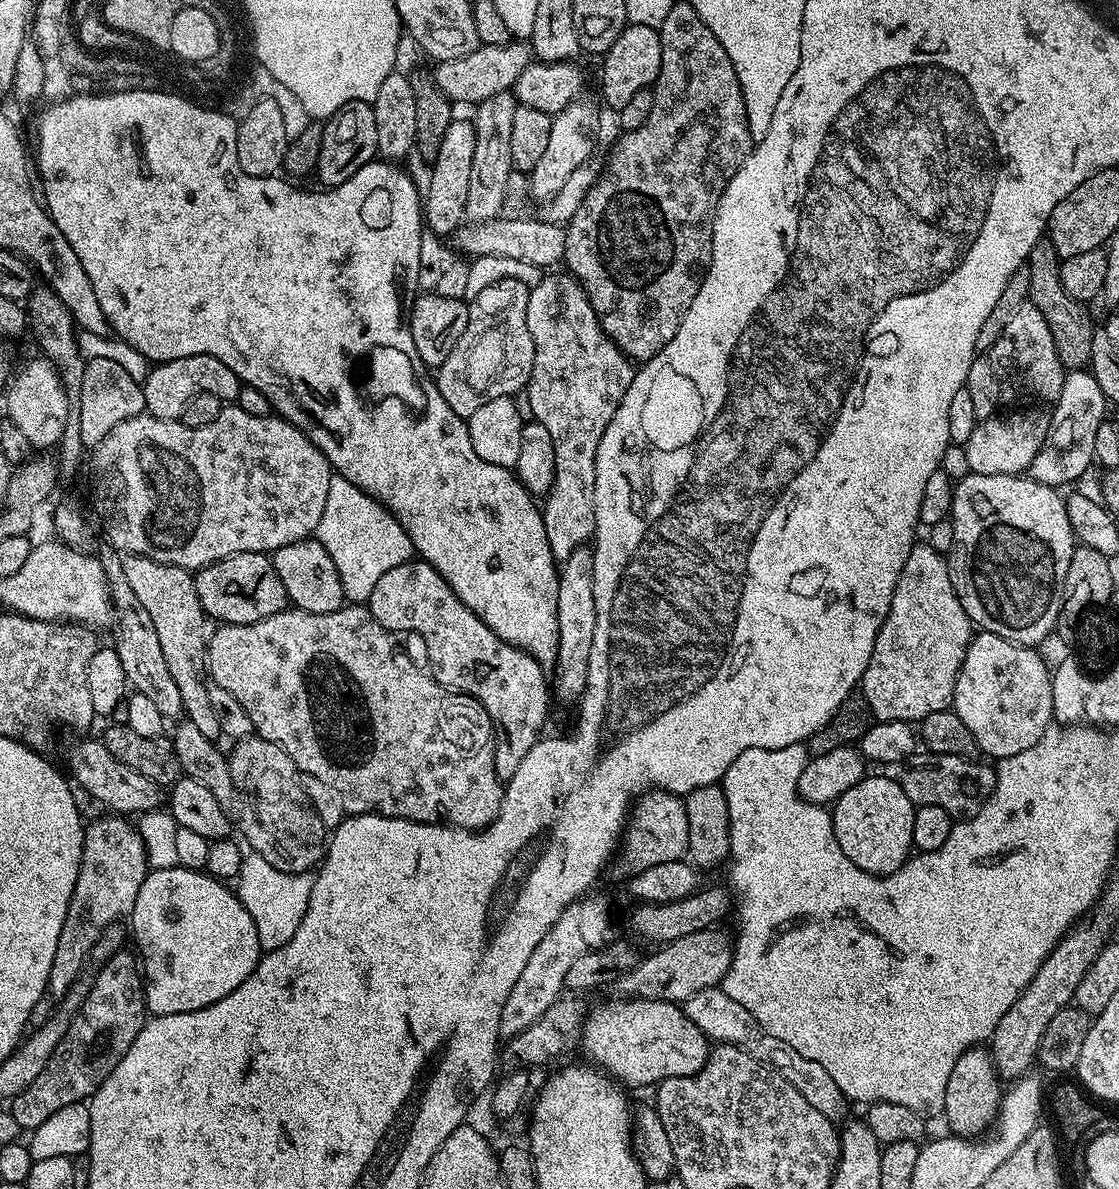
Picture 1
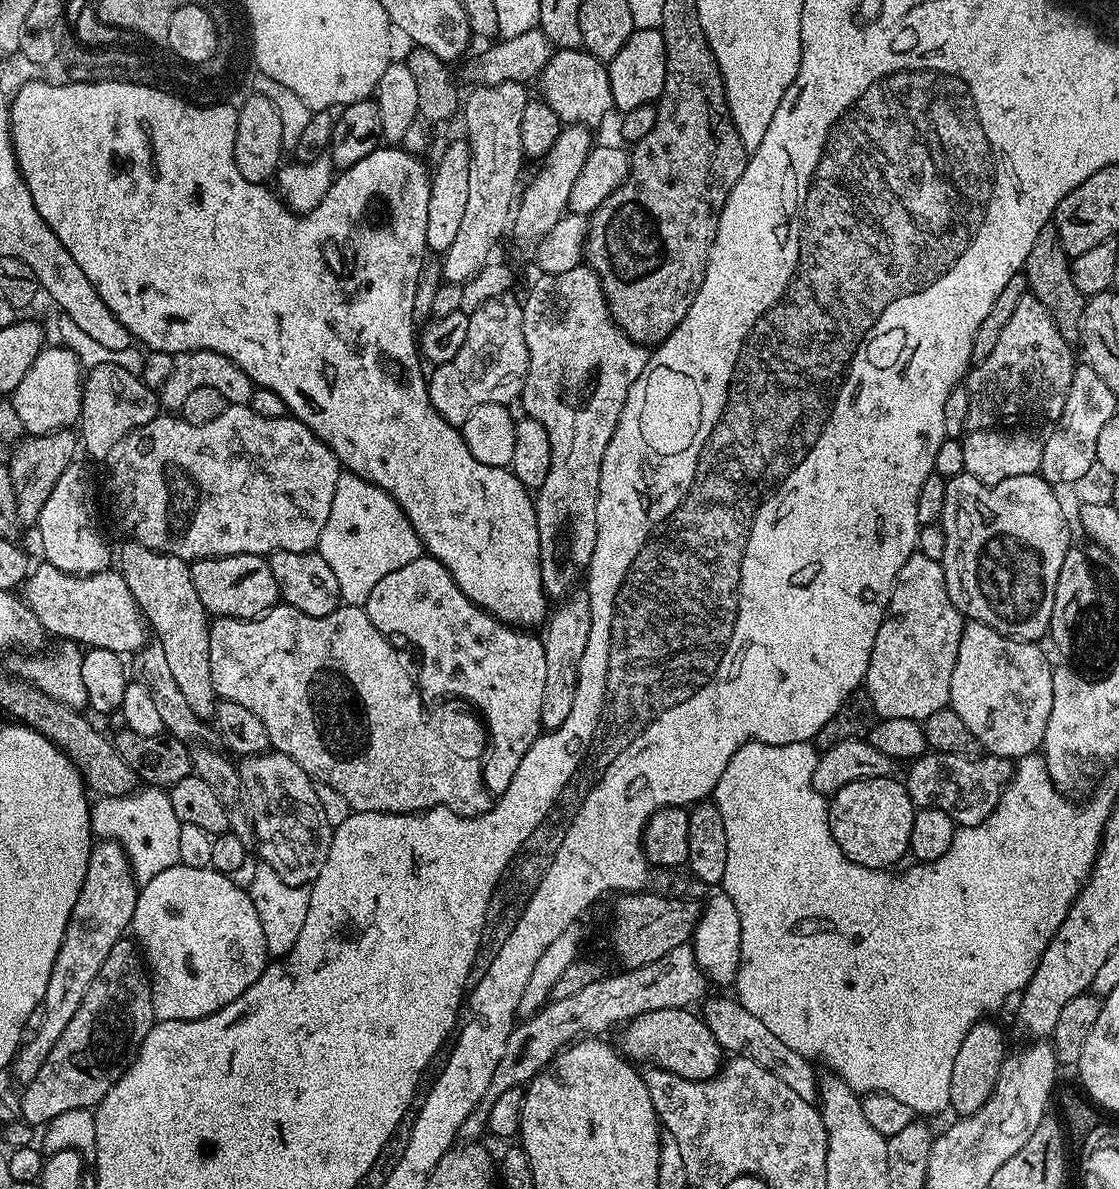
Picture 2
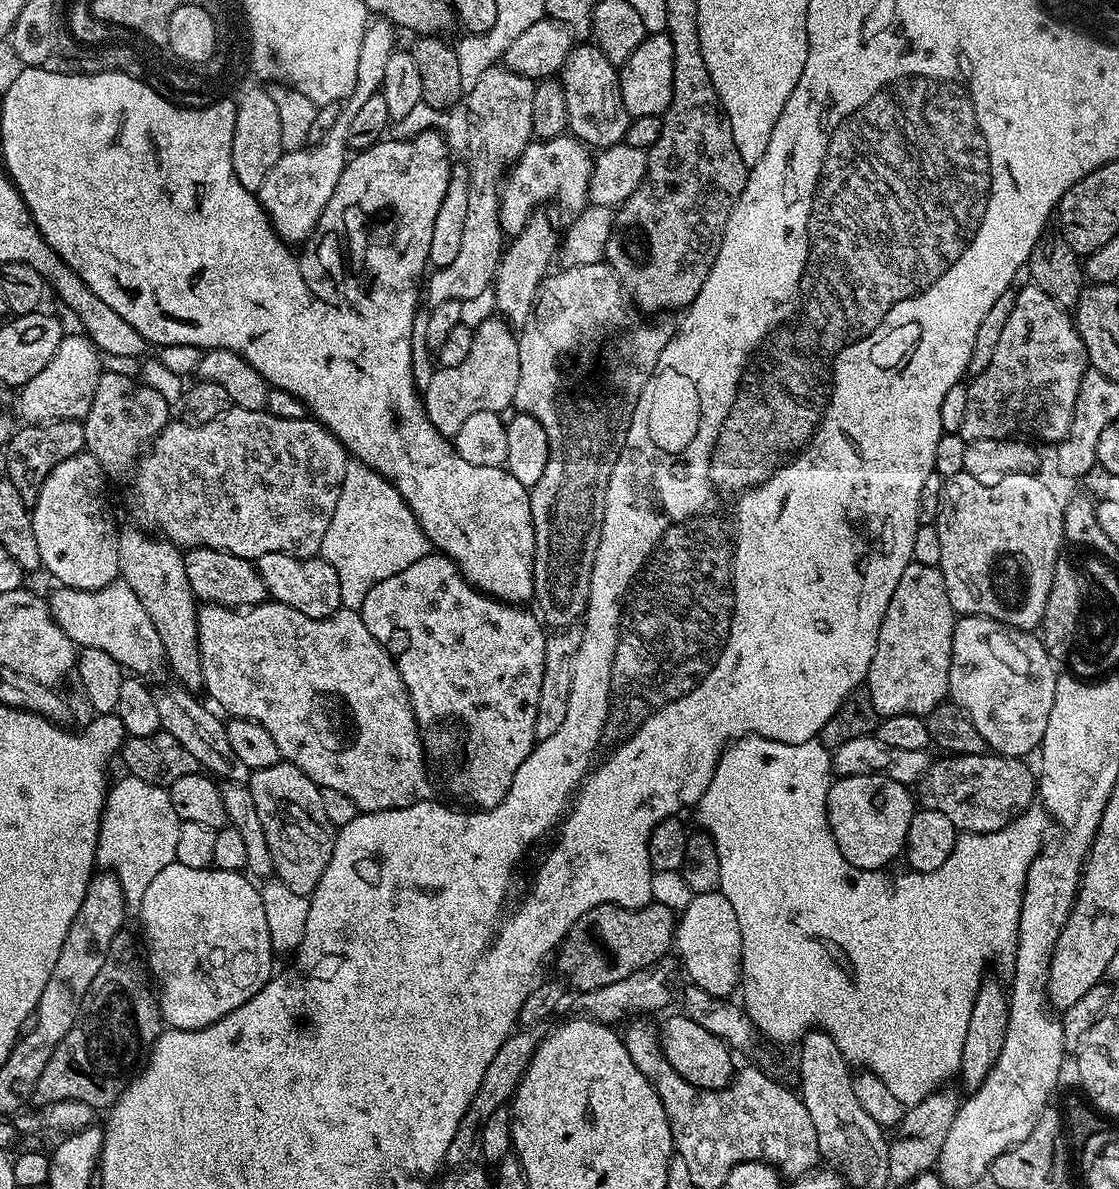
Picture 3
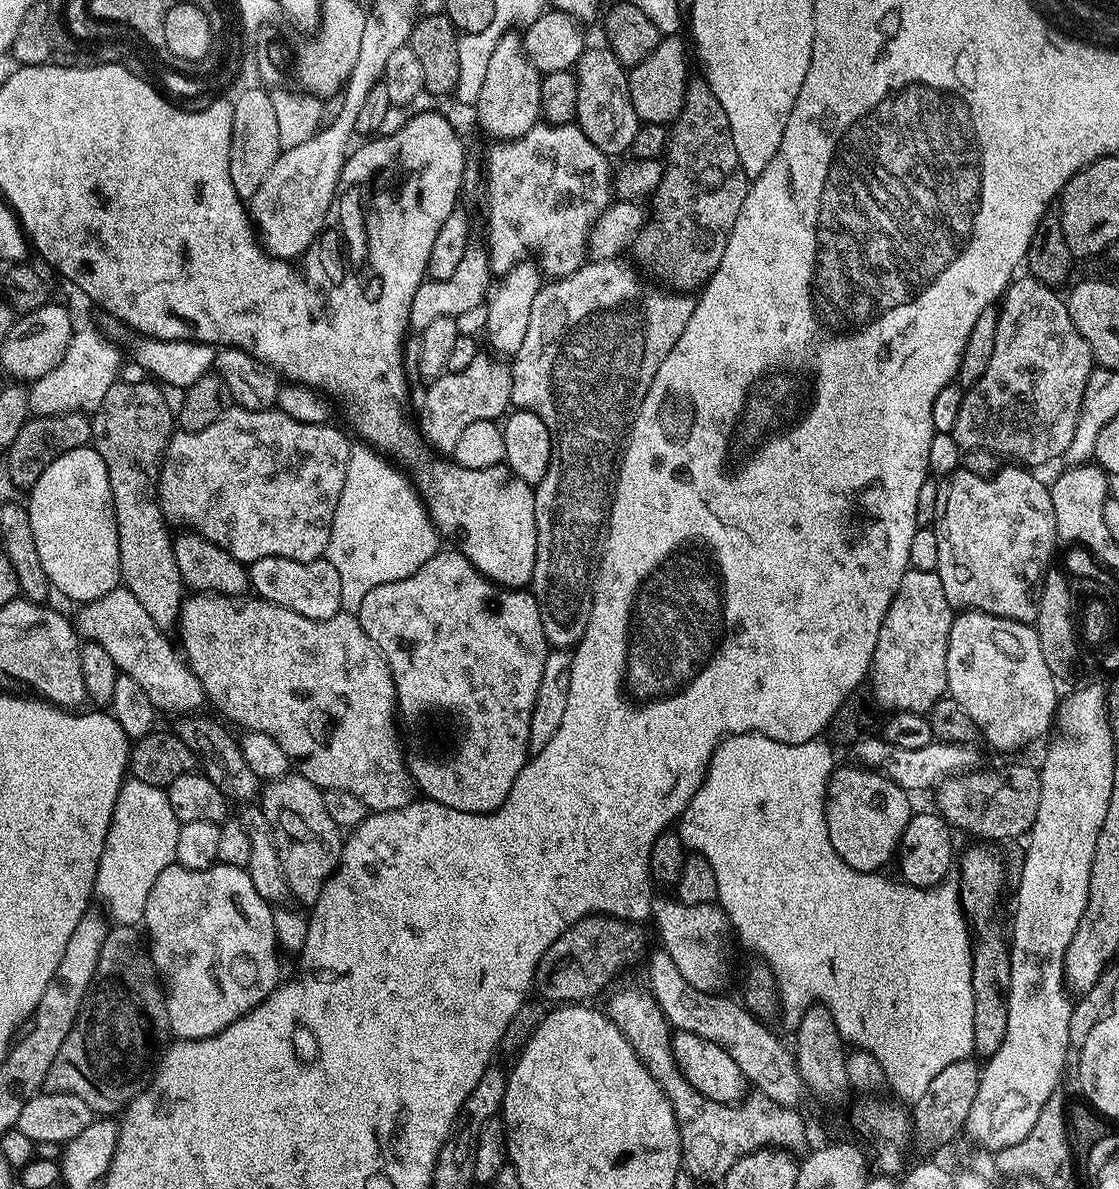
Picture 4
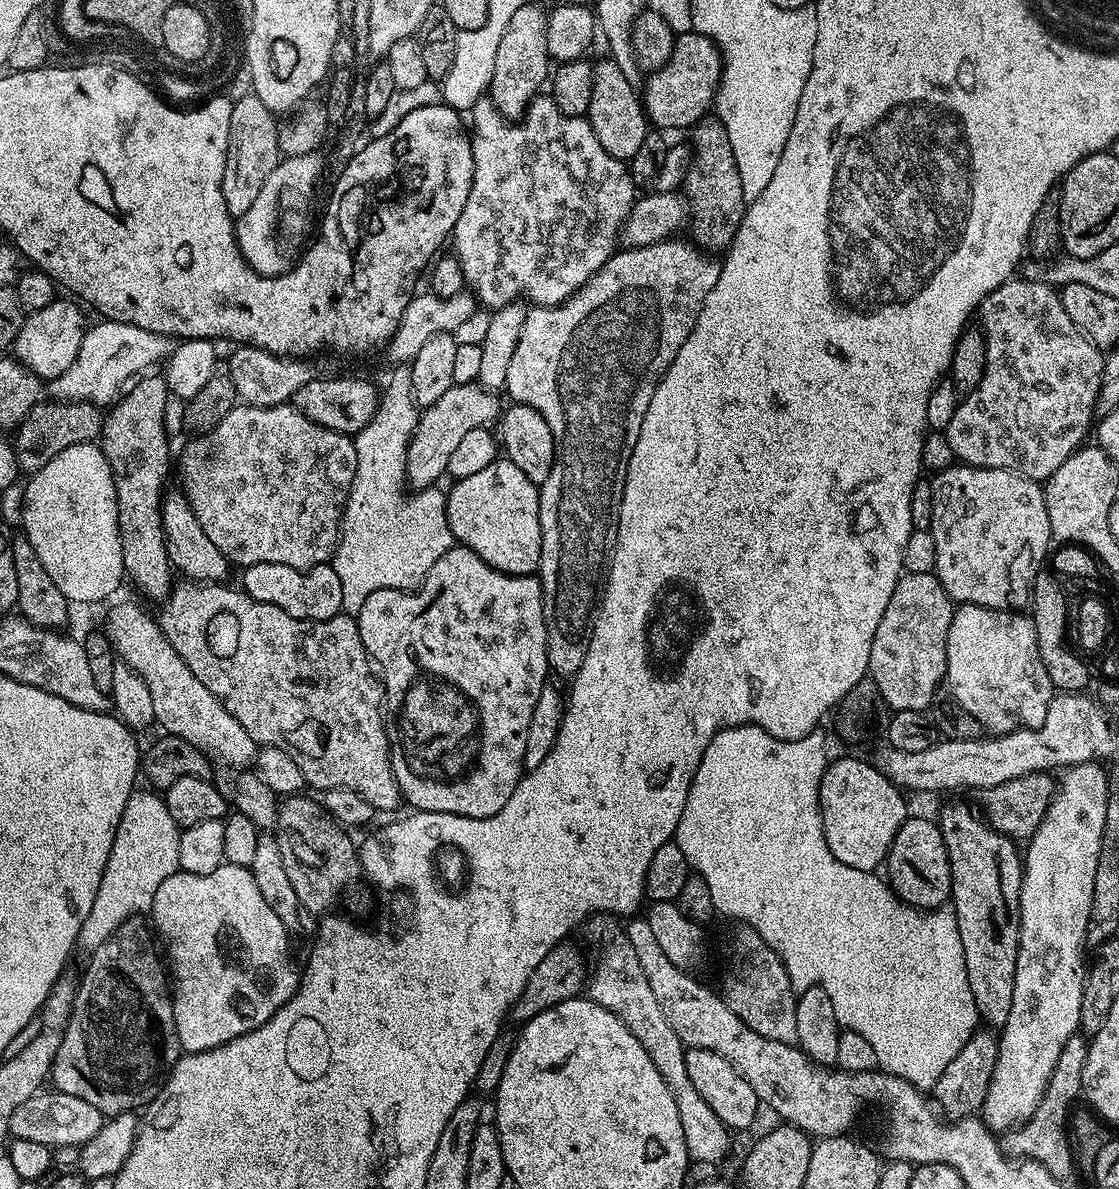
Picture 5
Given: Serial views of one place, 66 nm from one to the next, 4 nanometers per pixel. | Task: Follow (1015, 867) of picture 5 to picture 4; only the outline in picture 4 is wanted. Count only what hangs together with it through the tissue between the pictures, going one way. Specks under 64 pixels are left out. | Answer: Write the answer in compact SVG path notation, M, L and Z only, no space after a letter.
M976 842L973 848L968 848L964 852L964 857L959 857L958 872L960 868L960 880L958 879L958 887L960 889L960 904L964 908L965 916L970 918L971 927L974 929L974 943L972 945L972 985L974 986L974 1052L977 1057L987 1058L993 1056L998 1050L998 1046L1002 1046L1002 1038L1006 1038L1006 1010L1008 1009L1008 991L1010 990L1010 947L1009 941L1006 939L1006 928L1000 925L1000 895L1004 892L1004 887L1008 884L1008 872L1004 869L1004 860L995 852L995 847L989 846L984 842Z

